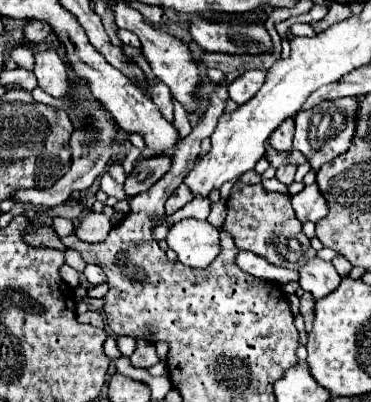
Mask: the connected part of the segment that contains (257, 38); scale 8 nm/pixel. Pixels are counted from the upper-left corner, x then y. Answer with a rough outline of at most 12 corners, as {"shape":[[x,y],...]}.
{"shape":[[194,18],[190,34],[208,52],[260,54],[272,48],[264,24]]}

